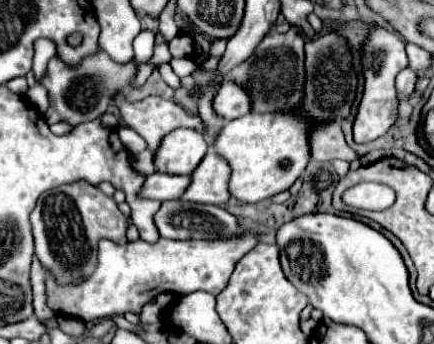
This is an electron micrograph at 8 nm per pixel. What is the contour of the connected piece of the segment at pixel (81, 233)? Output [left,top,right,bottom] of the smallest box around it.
[31,182,129,284]

